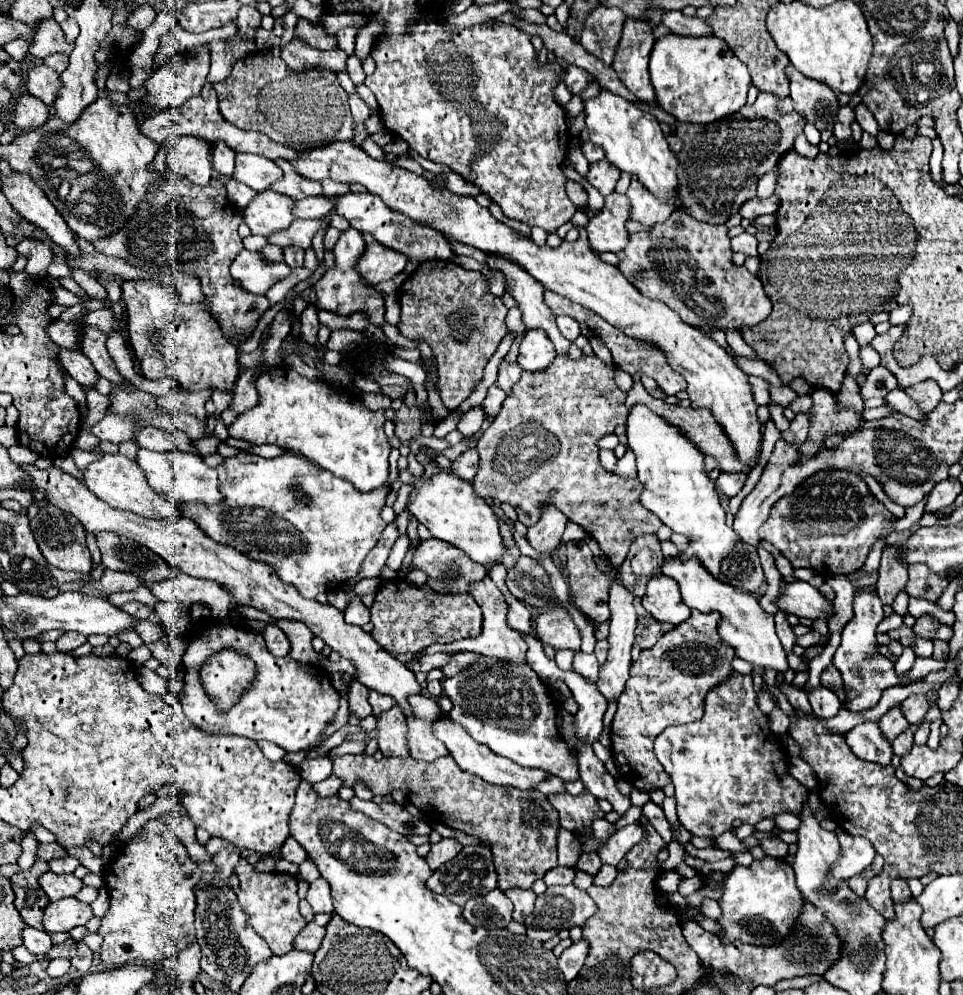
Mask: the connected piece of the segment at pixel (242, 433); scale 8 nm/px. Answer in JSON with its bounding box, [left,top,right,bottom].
[228,367,390,491]

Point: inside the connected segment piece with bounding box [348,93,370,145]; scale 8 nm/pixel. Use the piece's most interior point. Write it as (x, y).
(360, 110)

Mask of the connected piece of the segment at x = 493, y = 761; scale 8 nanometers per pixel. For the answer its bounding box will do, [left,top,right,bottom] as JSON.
[434,715,548,789]

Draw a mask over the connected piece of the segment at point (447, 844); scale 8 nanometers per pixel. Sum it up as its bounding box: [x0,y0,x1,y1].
[426,839,462,871]

